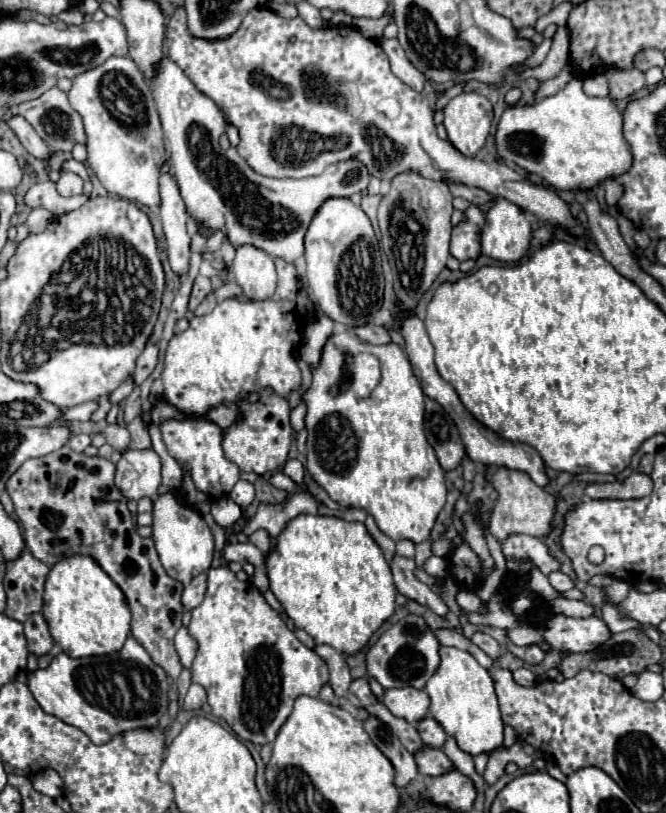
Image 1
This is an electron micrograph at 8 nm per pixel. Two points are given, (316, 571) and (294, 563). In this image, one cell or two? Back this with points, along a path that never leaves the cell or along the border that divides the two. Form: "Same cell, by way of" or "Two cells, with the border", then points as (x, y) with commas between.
Same cell, by way of (304, 564)

